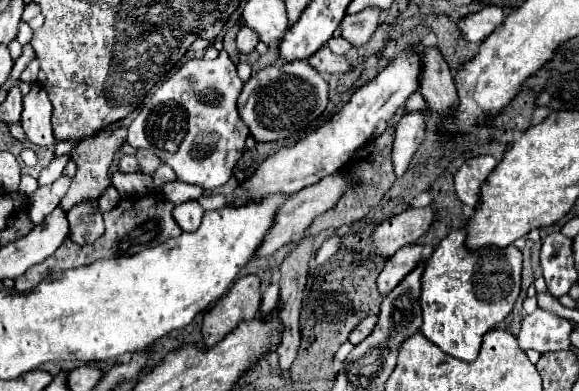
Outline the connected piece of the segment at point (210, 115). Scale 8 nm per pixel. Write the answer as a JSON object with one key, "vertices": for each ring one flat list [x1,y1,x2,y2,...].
{"vertices":[[224,49,214,61,190,59,142,107,128,127,126,143,156,153,176,171,180,181,200,185,202,189,216,189,232,177,232,169,240,161,244,141,250,135,236,109,242,87,236,65]]}

